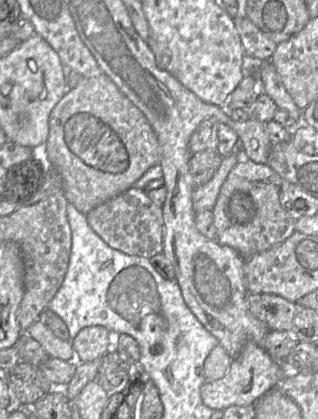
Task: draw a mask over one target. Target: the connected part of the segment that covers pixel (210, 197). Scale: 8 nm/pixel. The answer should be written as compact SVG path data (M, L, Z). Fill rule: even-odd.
M241 148L240 151L234 151L222 157L220 166L213 177L206 184L194 189L192 203L196 214L213 210L223 183L241 158Z

